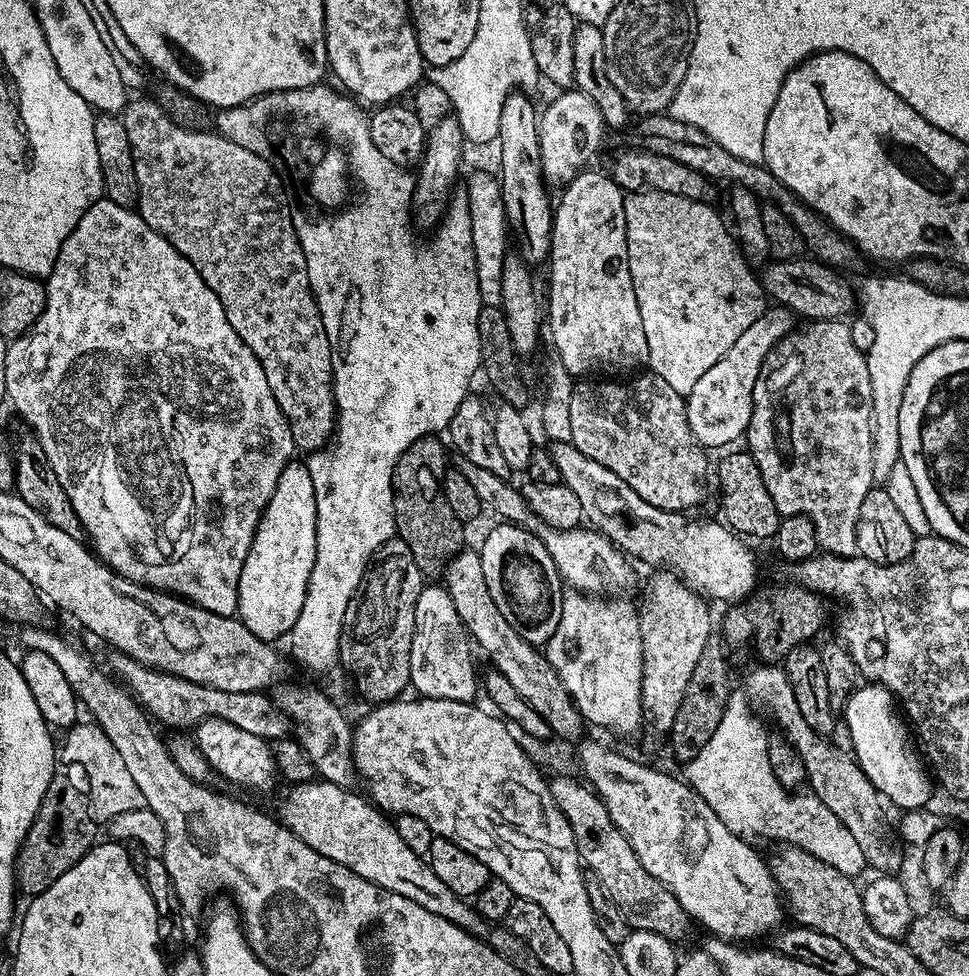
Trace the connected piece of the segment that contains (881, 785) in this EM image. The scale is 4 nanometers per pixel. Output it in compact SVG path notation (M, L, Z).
M864 682L861 685L861 688L859 685L848 697L842 713L842 724L848 727L848 740L852 743L850 752L855 757L858 766L865 772L866 778L889 805L892 803L894 807L900 808L899 810L923 809L932 796L932 788L934 789L933 773L923 755L918 751L913 733L905 717L898 711L898 704L892 693L879 682Z

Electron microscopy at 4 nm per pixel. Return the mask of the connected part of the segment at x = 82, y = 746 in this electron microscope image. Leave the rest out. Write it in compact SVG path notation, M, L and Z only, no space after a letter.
M77 722L67 729L68 736L62 740L62 756L72 764L84 768L88 775L86 791L90 797L90 807L95 819L100 822L112 820L118 814L126 814L126 810L138 810L145 807L142 798L142 790L138 790L138 785L134 783L134 778L130 774L130 769L126 767L126 762L122 762L118 750L114 750L114 742L106 738L106 734L95 722Z

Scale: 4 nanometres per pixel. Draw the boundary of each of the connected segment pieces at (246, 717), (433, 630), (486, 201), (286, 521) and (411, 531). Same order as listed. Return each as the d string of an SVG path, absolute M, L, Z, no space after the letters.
M113 651L111 655L107 667L114 673L115 679L140 701L141 708L152 717L153 721L161 725L164 723L168 728L176 728L172 730L195 730L203 720L222 718L233 726L247 730L250 734L258 734L258 738L269 742L285 739L289 735L289 718L267 691L218 690L214 686L202 686L198 682L178 678L169 672L159 672L156 668L146 666L124 652Z
M429 583L418 594L414 610L414 638L410 650L410 684L417 688L424 698L453 700L454 702L473 703L477 698L478 676L476 664L472 661L474 645L464 629L454 602L450 602L447 588L439 583Z
M472 172L468 176L466 195L470 206L470 238L474 242L480 302L483 307L498 308L502 302L502 262L510 250L510 229L504 213L499 179L493 173L491 176L488 172Z
M289 460L282 470L282 478L278 478L278 486L274 486L274 494L260 516L250 554L246 554L246 562L242 562L242 578L238 578L236 616L246 626L246 630L250 630L250 634L269 642L276 642L279 636L287 637L294 622L298 622L298 614L302 614L302 602L306 602L306 590L316 561L314 482L310 482L307 463L300 461L299 464L298 460Z
M439 435L418 438L398 458L392 475L392 509L396 519L396 536L410 550L414 562L425 577L436 578L448 566L448 561L465 547L465 525L450 510L444 493L444 444Z

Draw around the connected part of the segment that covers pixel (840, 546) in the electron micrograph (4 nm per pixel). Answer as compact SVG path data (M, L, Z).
M847 319L814 320L801 325L787 332L762 362L754 382L746 448L758 462L762 482L766 482L781 517L808 516L825 553L851 556L856 552L858 510L862 510L862 498L876 480L876 403L870 386L870 366L866 353L852 342Z

